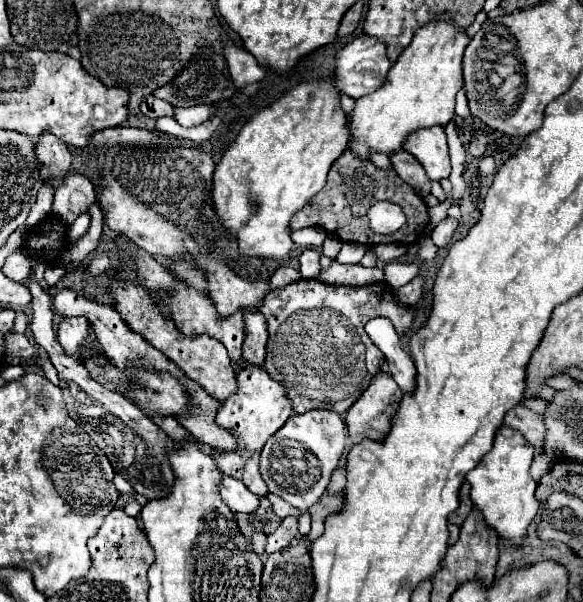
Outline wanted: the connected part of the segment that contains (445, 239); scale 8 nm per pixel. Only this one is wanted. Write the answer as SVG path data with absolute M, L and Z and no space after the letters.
M445 218L443 222L439 222L439 224L435 226L435 230L433 230L433 242L435 242L439 248L447 246L447 244L451 242L451 236L453 236L457 224L459 224L459 222L453 220L453 218Z

